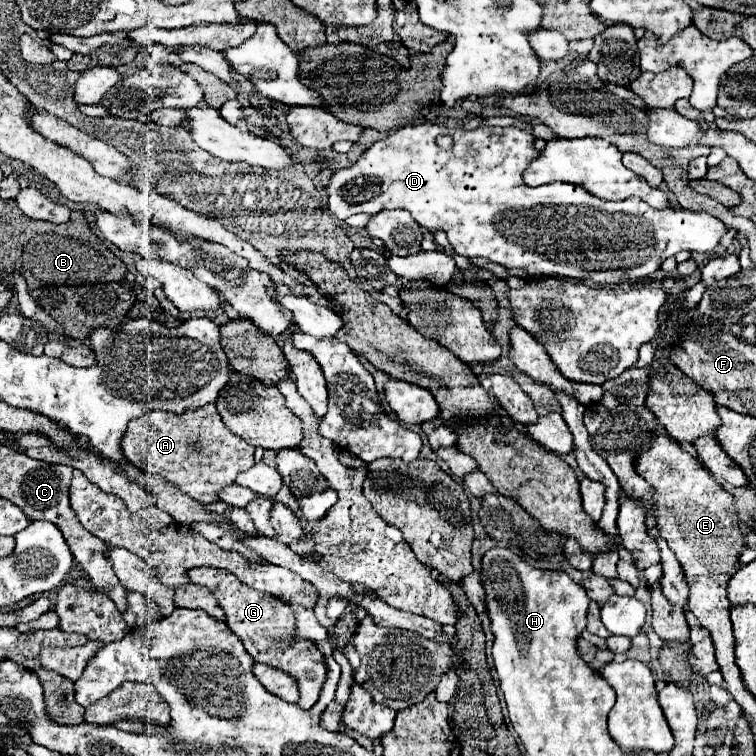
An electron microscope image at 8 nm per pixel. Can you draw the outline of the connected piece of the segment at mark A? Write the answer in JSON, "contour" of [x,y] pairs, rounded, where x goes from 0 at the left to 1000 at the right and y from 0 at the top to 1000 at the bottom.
{"contour":[[[284,534],[263,542],[247,542],[234,550],[226,545],[202,542],[171,558],[160,585],[165,606],[181,619],[213,630],[237,651],[245,651],[261,664],[284,664],[287,651],[311,638],[316,624],[335,616],[337,590],[311,577],[292,556]]]}

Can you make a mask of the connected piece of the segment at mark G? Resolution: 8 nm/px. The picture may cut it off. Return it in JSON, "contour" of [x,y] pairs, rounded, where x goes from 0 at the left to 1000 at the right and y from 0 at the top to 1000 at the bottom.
{"contour":[[[253,751],[247,757],[250,770],[271,775],[274,780],[279,780],[279,786],[284,788],[284,794],[290,796],[290,802],[298,810],[298,823],[306,831],[308,839],[316,841],[316,847],[321,849],[324,860],[329,862],[329,868],[337,876],[345,878],[356,878],[382,894],[390,897],[393,907],[396,907],[396,934],[401,939],[414,937],[414,931],[422,923],[425,915],[425,905],[430,899],[433,892],[433,881],[427,873],[427,865],[419,860],[419,854],[409,847],[396,847],[393,852],[382,854],[382,844],[390,836],[390,815],[388,807],[382,802],[377,802],[374,796],[369,796],[364,788],[351,786],[351,783],[340,783],[335,778],[329,778],[327,772],[319,772],[313,767],[313,762],[308,762],[306,757],[290,754],[290,751]]]}

